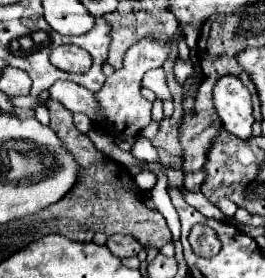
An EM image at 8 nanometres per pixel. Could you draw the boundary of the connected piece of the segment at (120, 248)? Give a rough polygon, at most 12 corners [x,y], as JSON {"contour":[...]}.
{"contour":[[112,235],[106,243],[116,257],[138,255],[142,245],[130,235]]}

